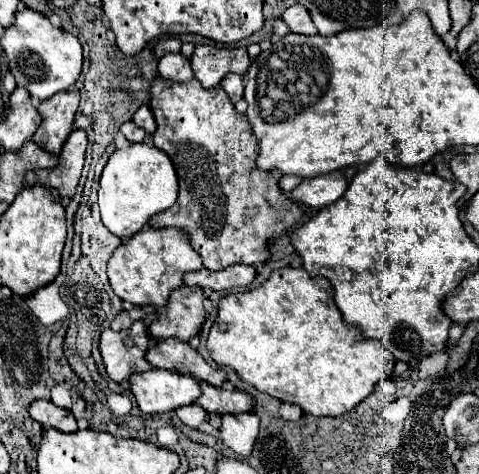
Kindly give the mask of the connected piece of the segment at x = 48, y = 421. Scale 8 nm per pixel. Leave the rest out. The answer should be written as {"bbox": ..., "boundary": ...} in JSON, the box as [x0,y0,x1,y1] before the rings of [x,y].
{"bbox":[30,399,78,433],"boundary":[[[44,399],[34,401],[30,405],[30,417],[34,421],[38,421],[42,427],[54,427],[54,429],[60,429],[64,433],[78,431],[74,415],[68,409],[54,405],[52,401],[44,401]]]}

